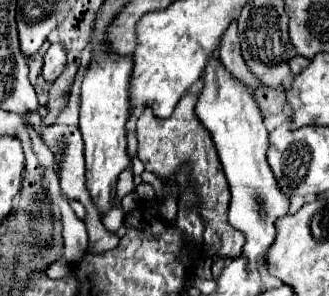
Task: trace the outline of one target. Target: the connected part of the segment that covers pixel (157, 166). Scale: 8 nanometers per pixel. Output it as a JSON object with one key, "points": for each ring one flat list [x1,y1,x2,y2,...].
{"points":[[186,93,179,103,175,113,169,119,159,119,153,115,151,107,145,107,139,121,137,121,137,139,139,139,139,159,143,161,145,169,155,173,159,179,171,179,175,167,183,165,185,161,193,165,193,185,195,191,201,195,201,217,205,221,205,253,221,255,221,257,239,257,245,245,245,235,233,229,227,221,229,209,229,185,225,173,221,169,215,143,211,135,207,135,203,123,197,121,195,103,199,93]]}

